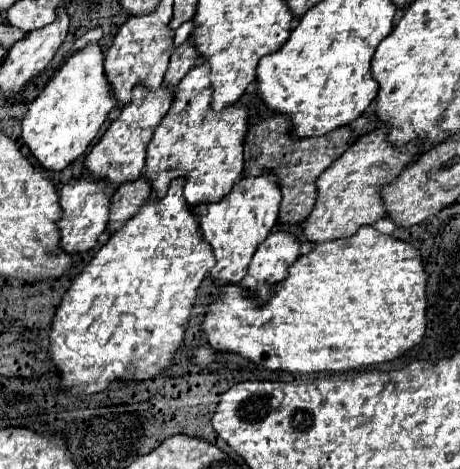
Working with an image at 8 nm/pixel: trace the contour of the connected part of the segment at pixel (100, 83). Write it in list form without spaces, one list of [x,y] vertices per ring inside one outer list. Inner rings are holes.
[[[91,43],[71,55],[29,105],[29,111],[23,117],[21,137],[43,169],[63,171],[87,151],[115,105],[103,71],[103,51],[97,43]]]

